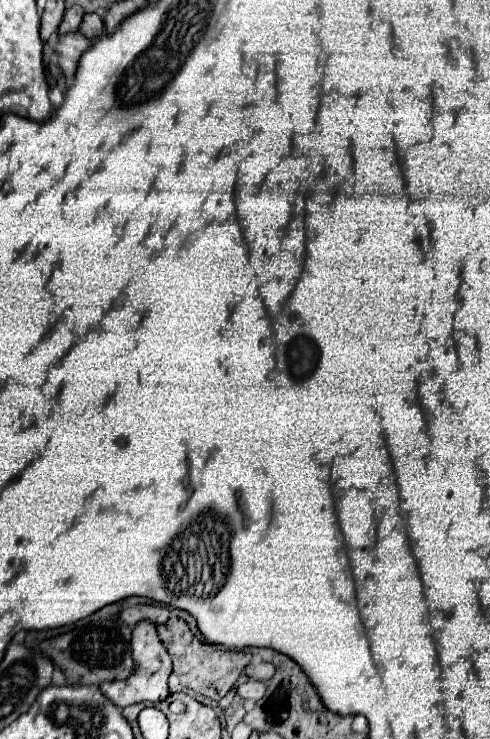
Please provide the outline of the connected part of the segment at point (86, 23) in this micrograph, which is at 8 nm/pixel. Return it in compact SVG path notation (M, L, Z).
M85 14L79 32L89 40L97 40L103 34L103 20L97 14Z

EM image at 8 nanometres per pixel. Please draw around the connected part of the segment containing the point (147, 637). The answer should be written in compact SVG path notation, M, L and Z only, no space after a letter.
M139 622L133 628L133 636L131 636L131 654L133 654L133 674L125 680L115 680L115 682L107 682L101 684L101 692L113 700L115 706L125 708L137 702L161 702L169 696L167 690L167 678L171 674L171 658L167 654L167 650L163 648L163 644L159 644L157 640L157 632L155 626L149 622Z

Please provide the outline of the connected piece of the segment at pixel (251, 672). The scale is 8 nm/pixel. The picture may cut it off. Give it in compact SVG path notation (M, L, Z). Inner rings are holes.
M255 662L255 664L249 664L249 666L245 668L247 678L251 678L251 680L261 680L261 682L267 682L267 680L273 676L273 672L275 672L273 664L267 664L267 662Z

